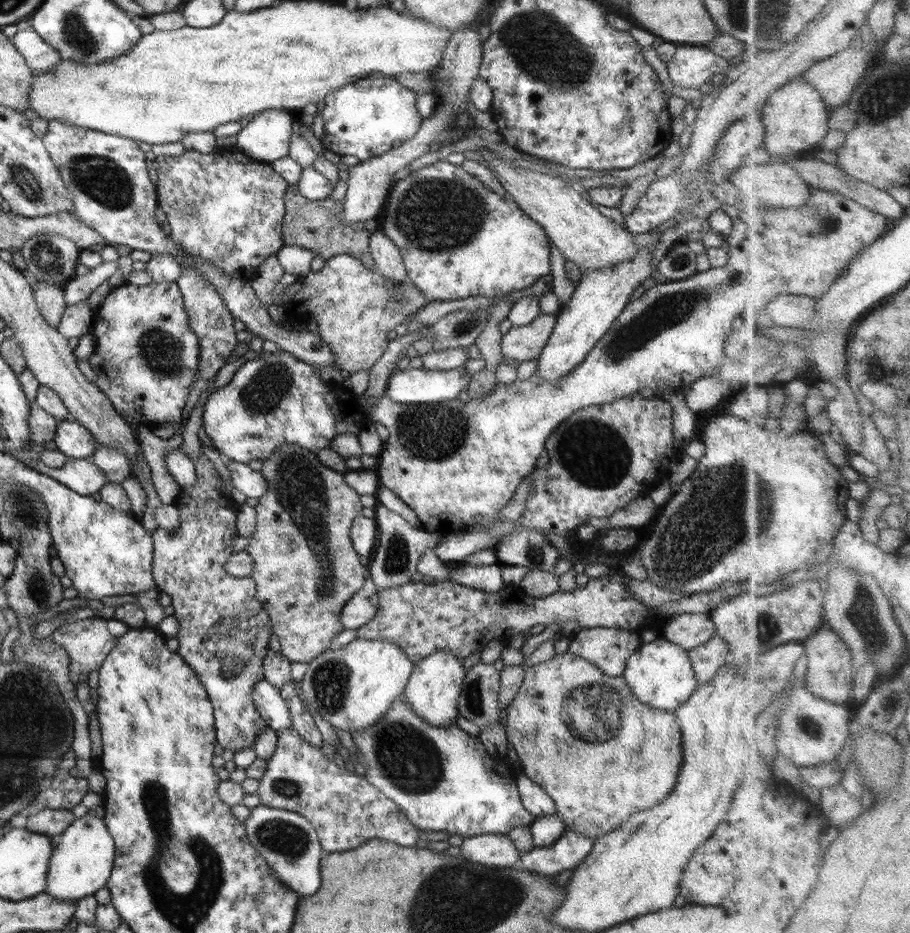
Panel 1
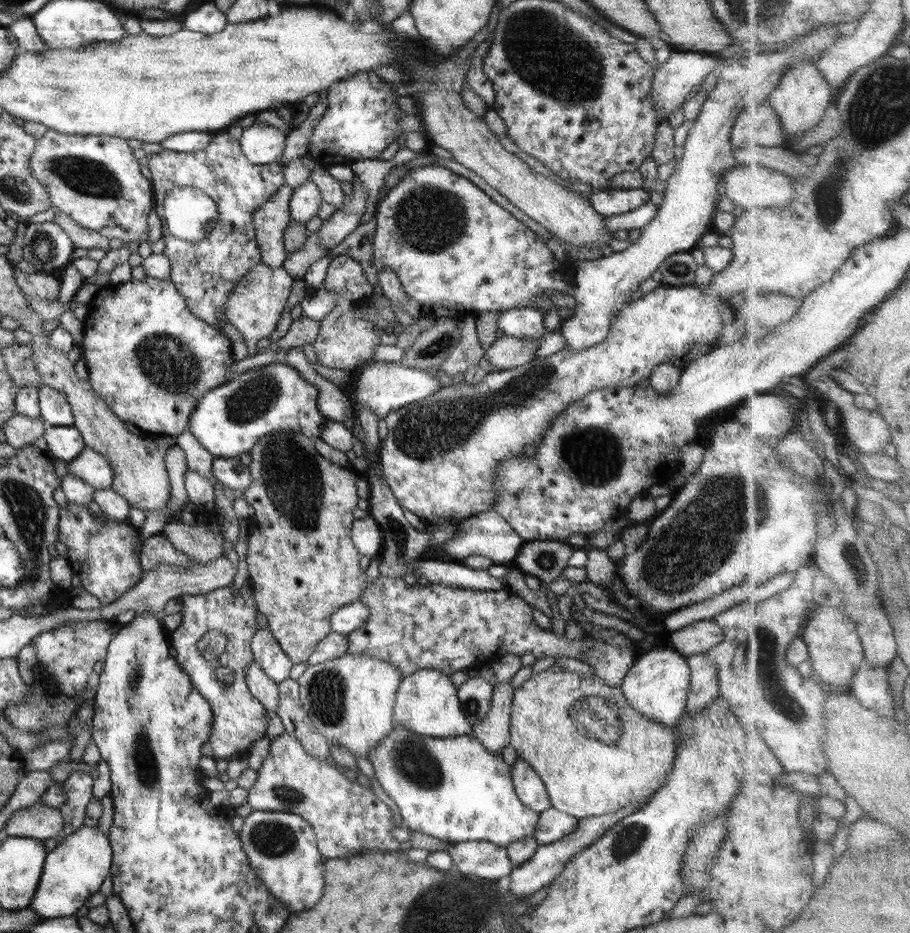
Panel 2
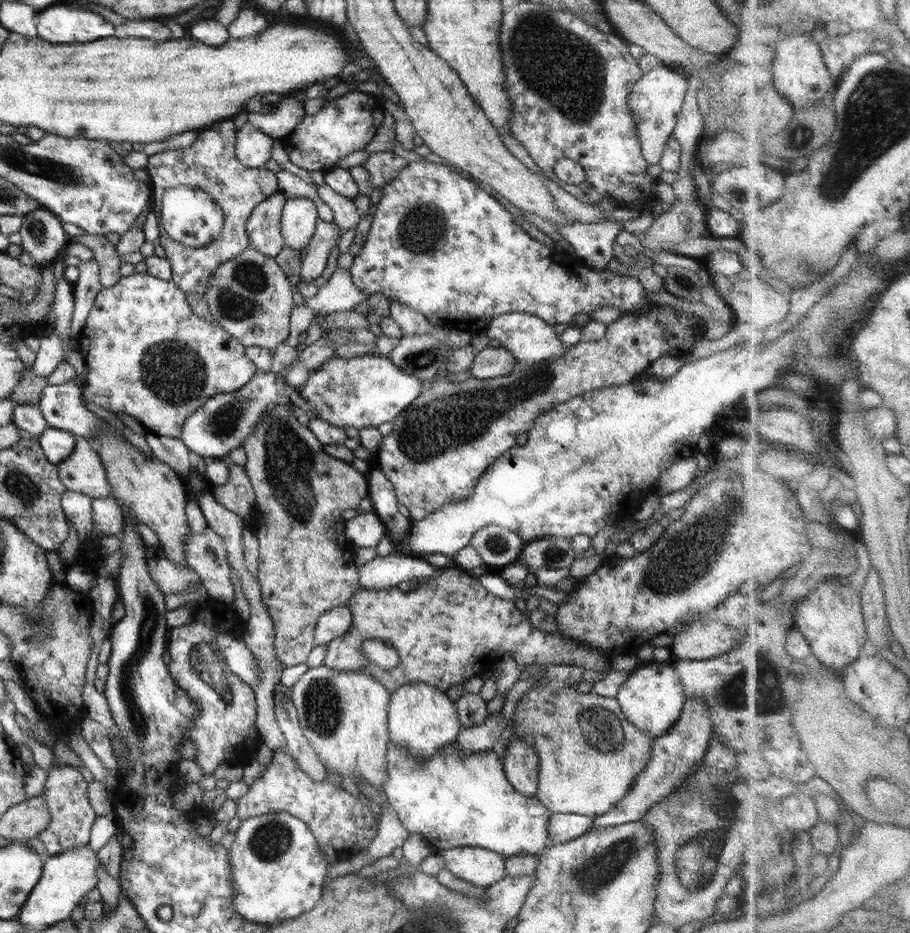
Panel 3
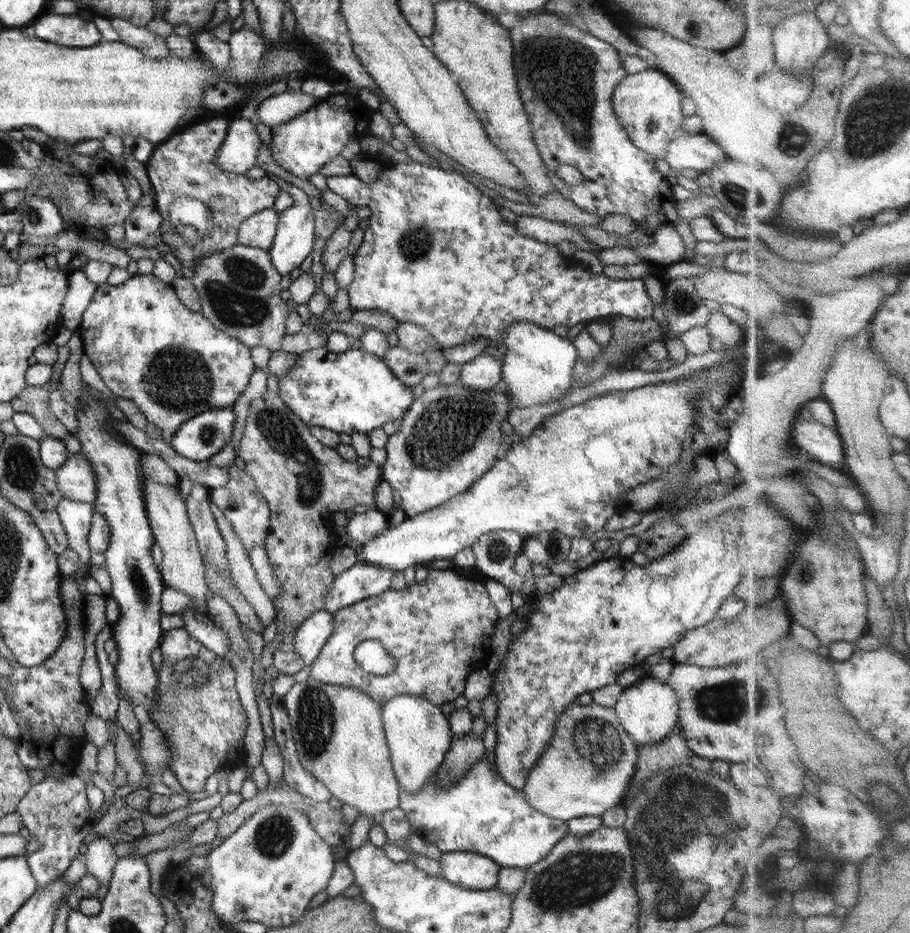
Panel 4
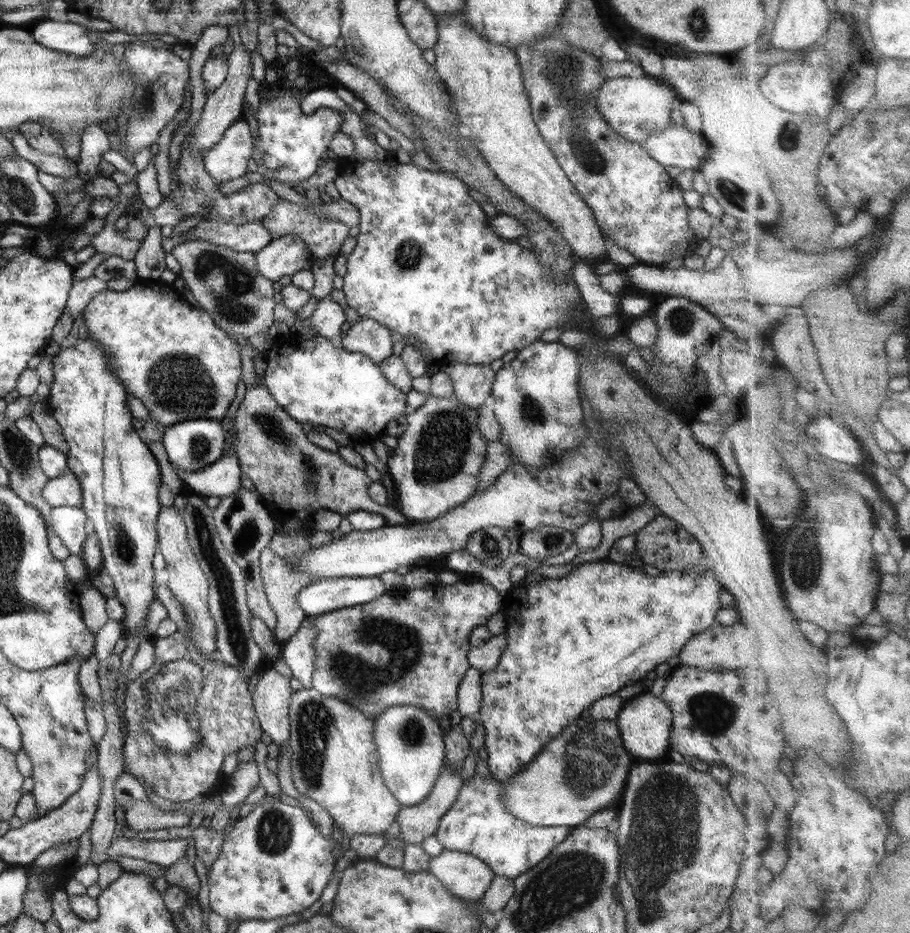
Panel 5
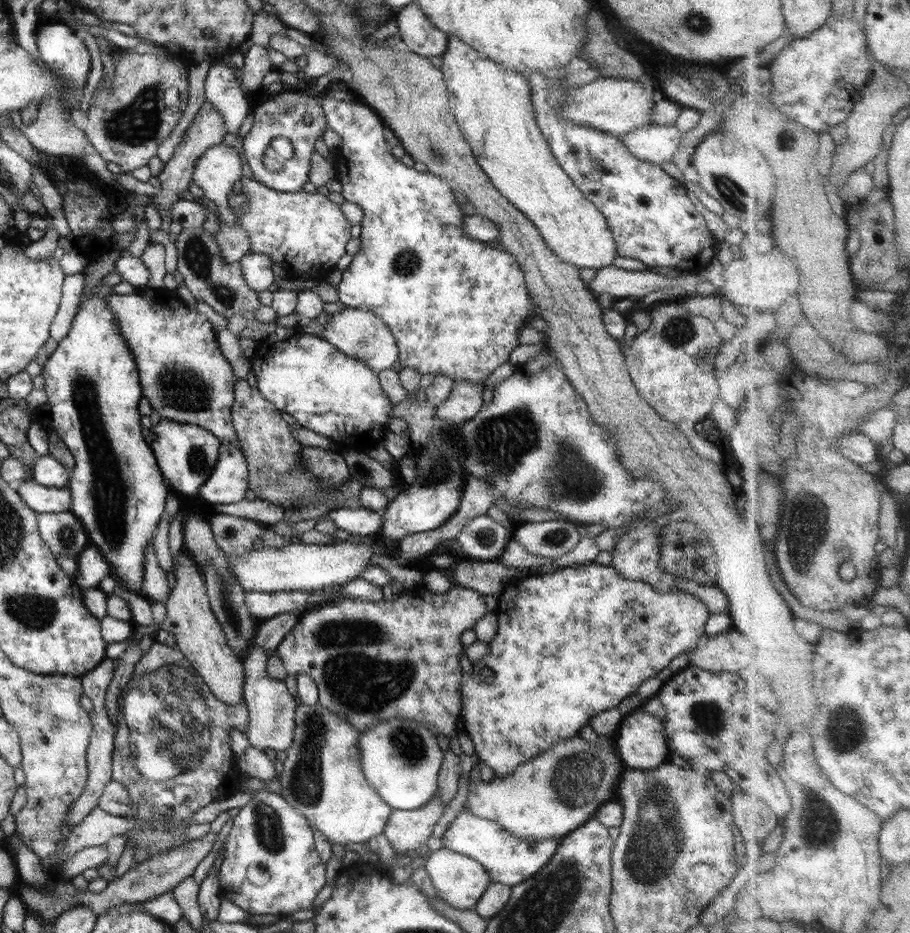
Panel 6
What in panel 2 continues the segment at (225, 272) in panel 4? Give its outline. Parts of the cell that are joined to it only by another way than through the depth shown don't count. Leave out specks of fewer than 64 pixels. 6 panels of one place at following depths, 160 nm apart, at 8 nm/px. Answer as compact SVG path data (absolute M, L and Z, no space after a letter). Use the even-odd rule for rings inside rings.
M260 261L236 283L236 287L228 295L225 315L227 322L236 326L240 334L244 336L247 347L254 348L258 340L270 337L270 334L275 331L280 315L288 304L288 296L290 296L294 281L295 279L284 270L283 266L270 268Z

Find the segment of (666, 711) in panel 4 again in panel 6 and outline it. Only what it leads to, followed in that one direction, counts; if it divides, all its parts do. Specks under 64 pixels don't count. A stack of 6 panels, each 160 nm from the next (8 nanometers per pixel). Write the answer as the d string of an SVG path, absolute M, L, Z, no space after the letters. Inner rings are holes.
M643 705L624 715L616 731L616 752L625 769L648 770L658 768L660 764L670 761L669 746L663 722L656 716L645 712Z

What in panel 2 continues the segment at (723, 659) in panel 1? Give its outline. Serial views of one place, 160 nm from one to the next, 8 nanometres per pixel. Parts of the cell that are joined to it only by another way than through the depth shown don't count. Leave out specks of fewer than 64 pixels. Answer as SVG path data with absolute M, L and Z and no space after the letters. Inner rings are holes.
M707 653L687 657L691 670L690 689L687 697L687 710L690 714L701 711L718 697L717 666L713 665Z

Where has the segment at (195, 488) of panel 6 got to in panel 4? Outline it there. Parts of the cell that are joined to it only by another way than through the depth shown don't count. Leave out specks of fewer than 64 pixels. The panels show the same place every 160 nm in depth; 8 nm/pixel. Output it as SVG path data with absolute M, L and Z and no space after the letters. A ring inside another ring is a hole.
M233 407L207 411L185 421L171 438L170 446L186 459L207 461L218 454L232 436Z

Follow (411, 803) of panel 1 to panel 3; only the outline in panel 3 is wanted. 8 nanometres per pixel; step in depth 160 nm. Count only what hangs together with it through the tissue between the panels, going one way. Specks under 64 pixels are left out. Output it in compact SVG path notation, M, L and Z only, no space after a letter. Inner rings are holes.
M389 741L387 779L382 793L392 808L396 809L404 828L410 833L421 834L435 851L456 847L480 847L507 856L542 853L550 844L548 819L553 813L535 796L520 794L506 778L502 759L493 751L462 752L454 743L445 744L428 760L416 760L404 747Z

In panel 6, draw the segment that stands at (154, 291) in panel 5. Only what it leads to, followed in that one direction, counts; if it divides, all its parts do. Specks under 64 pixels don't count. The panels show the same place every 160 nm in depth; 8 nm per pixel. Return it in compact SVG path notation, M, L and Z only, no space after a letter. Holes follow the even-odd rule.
M137 288L134 293L125 295L112 293L107 298L107 307L113 312L120 334L134 355L142 397L148 399L153 410L158 412L162 419L205 428L222 443L231 442L239 448L231 420L231 408L235 401L235 375L220 349L215 329L206 315L187 306L179 295L165 288L158 290Z

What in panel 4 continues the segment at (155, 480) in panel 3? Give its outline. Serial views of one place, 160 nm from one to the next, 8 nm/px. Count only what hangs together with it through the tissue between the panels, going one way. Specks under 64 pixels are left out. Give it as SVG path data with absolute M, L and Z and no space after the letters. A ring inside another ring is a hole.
M146 476L143 478L143 499L153 538L163 550L162 562L157 567L165 586L190 595L195 600L194 610L207 613L206 600L210 590L205 579L203 554L199 549L192 523L187 515L185 500L181 497L179 488L177 485L160 484Z

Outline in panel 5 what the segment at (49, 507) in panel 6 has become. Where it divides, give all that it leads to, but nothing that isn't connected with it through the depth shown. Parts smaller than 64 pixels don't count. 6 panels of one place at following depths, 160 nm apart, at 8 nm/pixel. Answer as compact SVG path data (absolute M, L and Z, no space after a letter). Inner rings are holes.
M70 470L50 478L42 496L54 507L80 507L83 503L80 480Z

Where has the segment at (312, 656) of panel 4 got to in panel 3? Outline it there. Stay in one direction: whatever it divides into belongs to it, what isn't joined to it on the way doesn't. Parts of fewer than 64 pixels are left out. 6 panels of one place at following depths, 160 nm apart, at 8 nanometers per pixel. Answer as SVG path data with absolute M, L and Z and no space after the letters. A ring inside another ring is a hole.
M334 607L320 616L314 629L314 648L326 645L348 633L352 627L352 611L346 607Z

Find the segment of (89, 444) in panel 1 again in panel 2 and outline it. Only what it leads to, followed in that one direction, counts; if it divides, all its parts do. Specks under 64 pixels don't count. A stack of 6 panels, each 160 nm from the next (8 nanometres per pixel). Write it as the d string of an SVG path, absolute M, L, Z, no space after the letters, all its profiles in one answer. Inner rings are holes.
M47 426L43 437L48 445L47 452L65 461L74 460L85 447L81 432L74 426Z

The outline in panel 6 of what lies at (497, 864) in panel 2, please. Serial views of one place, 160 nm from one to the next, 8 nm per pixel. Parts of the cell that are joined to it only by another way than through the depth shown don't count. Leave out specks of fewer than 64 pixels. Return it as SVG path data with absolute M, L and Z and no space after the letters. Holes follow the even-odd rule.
M444 847L436 852L431 852L428 859L425 860L423 868L428 872L434 888L437 890L436 895L454 908L474 909L487 886L492 882L491 876L477 860Z

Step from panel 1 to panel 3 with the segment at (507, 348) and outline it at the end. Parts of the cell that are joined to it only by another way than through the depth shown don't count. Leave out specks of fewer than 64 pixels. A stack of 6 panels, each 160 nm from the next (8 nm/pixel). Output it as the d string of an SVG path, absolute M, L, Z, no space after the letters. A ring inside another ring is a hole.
M488 346L477 351L470 372L472 377L493 379L508 376L517 363L516 357L506 347Z

